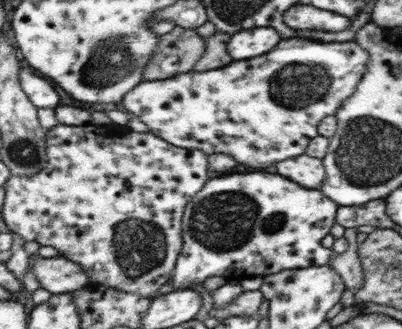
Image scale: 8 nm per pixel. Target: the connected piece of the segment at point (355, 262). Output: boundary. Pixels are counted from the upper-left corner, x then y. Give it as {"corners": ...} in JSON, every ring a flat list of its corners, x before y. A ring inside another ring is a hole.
{"corners":[[346,228,343,237,347,238,349,248,341,254,335,253,329,261,330,268,333,268,342,278,342,283,346,289,357,293,359,288,365,282,363,278,363,269,361,268,361,260,358,255,357,229]]}

